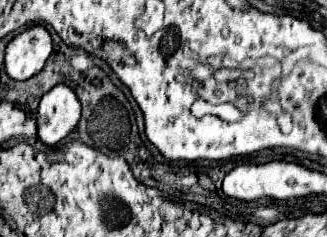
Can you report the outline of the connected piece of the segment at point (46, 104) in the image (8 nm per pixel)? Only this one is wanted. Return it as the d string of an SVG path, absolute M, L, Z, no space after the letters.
M58 84L42 96L38 106L38 138L46 146L56 146L74 132L80 122L80 102L72 88Z

